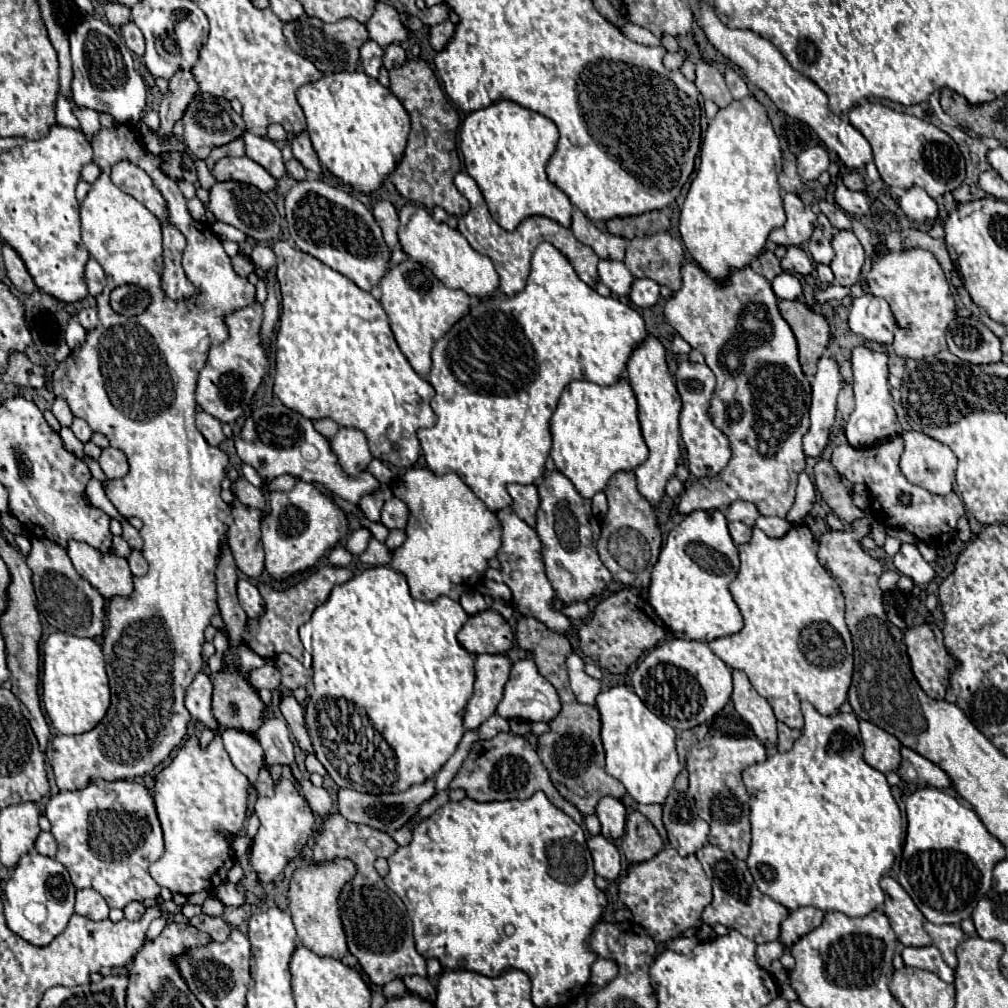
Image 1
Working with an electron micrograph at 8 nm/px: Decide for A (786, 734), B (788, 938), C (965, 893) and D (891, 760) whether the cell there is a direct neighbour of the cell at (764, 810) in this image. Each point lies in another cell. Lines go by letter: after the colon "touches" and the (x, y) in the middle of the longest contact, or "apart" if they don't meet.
A: touches (790, 747)
B: touches (809, 905)
C: touches (903, 838)
D: touches (863, 751)

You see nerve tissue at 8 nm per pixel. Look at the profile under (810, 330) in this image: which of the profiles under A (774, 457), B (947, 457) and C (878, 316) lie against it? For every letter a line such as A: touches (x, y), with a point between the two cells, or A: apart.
A: touches (796, 341)
B: apart
C: apart

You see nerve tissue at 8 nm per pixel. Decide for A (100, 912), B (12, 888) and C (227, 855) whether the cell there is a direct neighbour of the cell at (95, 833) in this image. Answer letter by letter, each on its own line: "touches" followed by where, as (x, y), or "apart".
A: touches (98, 892)
B: touches (66, 870)
C: touches (163, 840)

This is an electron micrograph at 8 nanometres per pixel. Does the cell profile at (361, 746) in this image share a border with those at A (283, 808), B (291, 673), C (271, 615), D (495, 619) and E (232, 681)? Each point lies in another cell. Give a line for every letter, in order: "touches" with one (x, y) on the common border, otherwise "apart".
A: apart
B: touches (311, 677)
C: touches (343, 582)
D: touches (460, 642)
E: apart

